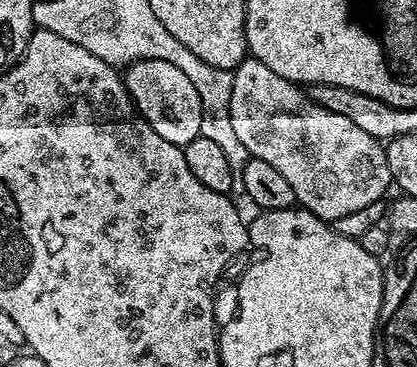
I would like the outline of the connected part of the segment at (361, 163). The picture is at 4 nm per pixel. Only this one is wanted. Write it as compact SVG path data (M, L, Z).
M248 56L233 71L229 116L233 120L233 132L237 132L237 140L245 144L248 155L257 160L266 160L276 172L281 172L281 176L285 176L285 181L293 188L296 203L328 224L380 201L384 197L382 194L392 189L384 143L369 136L369 132L362 128L357 128L357 124L352 124L346 116L337 116L337 112L321 108L321 104L314 102L302 85L285 80L285 76L277 76L277 72L265 68L261 60Z

